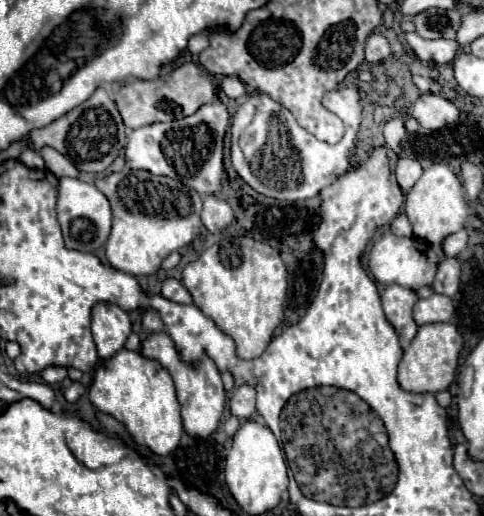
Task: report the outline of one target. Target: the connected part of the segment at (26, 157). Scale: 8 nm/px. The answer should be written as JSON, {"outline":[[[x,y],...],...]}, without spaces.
{"outline":[[[25,149],[23,153],[21,153],[21,161],[27,165],[27,167],[31,167],[31,169],[45,169],[45,165],[43,165],[43,159],[41,159],[41,155],[37,155],[33,149]]]}

